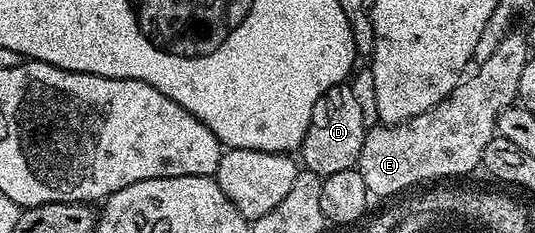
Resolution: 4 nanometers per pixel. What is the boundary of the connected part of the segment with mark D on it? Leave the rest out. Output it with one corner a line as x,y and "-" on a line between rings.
346,83
333,85
320,99
316,99
308,131
302,140
301,164
321,178
336,175
336,171
355,168
360,159
360,151
364,147
368,122
362,114
362,105
358,102
357,95
348,86

